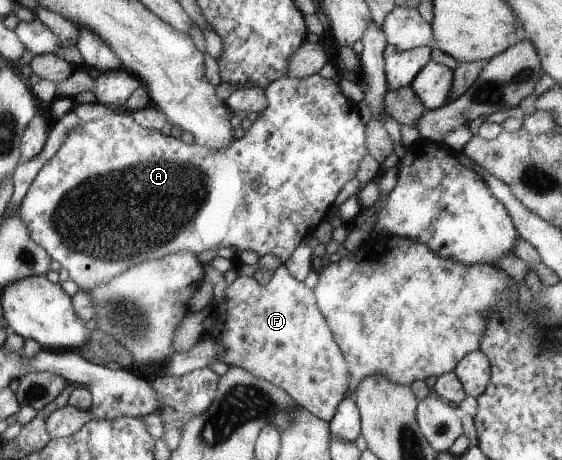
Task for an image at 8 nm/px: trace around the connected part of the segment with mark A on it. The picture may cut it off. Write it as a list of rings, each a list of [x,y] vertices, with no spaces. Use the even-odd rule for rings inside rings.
[[[318,73],[312,76],[297,79],[284,76],[275,79],[272,84],[263,89],[268,106],[259,114],[259,117],[241,139],[234,139],[225,149],[214,149],[198,143],[185,143],[182,139],[165,136],[154,129],[145,129],[138,124],[131,113],[120,113],[107,116],[103,119],[78,123],[66,137],[60,150],[43,166],[30,185],[24,200],[20,201],[21,219],[29,230],[30,236],[49,254],[51,260],[56,260],[62,268],[69,272],[69,278],[74,280],[80,291],[93,289],[105,282],[114,280],[120,273],[140,265],[144,260],[161,259],[172,253],[190,251],[198,254],[204,250],[218,250],[219,248],[236,246],[239,251],[254,251],[259,257],[272,254],[284,265],[296,252],[298,245],[306,236],[313,233],[318,224],[324,220],[330,204],[334,204],[340,188],[354,178],[366,152],[366,134],[364,122],[360,120],[356,104],[346,100],[342,92],[338,92],[338,84],[332,79],[322,78]]]

